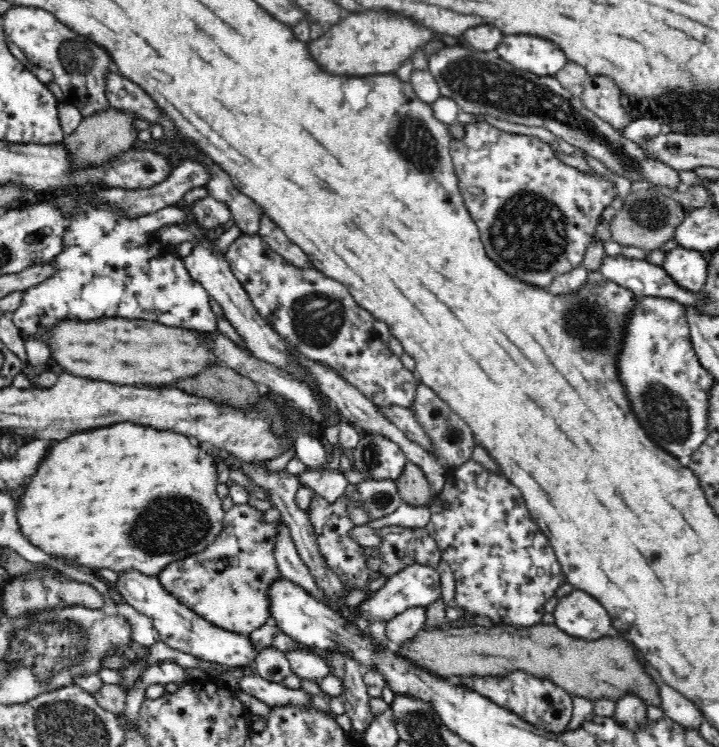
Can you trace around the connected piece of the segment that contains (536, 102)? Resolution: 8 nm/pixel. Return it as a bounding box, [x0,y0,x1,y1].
[429,47,681,190]

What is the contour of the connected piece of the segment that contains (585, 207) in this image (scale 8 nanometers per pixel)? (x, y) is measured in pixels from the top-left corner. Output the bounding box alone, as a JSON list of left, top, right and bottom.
[450,121,621,289]

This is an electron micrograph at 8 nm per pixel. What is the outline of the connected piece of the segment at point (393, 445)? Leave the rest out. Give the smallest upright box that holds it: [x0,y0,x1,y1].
[348,433,409,482]

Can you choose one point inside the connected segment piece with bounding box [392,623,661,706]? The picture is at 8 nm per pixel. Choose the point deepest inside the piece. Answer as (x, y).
(605, 667)

